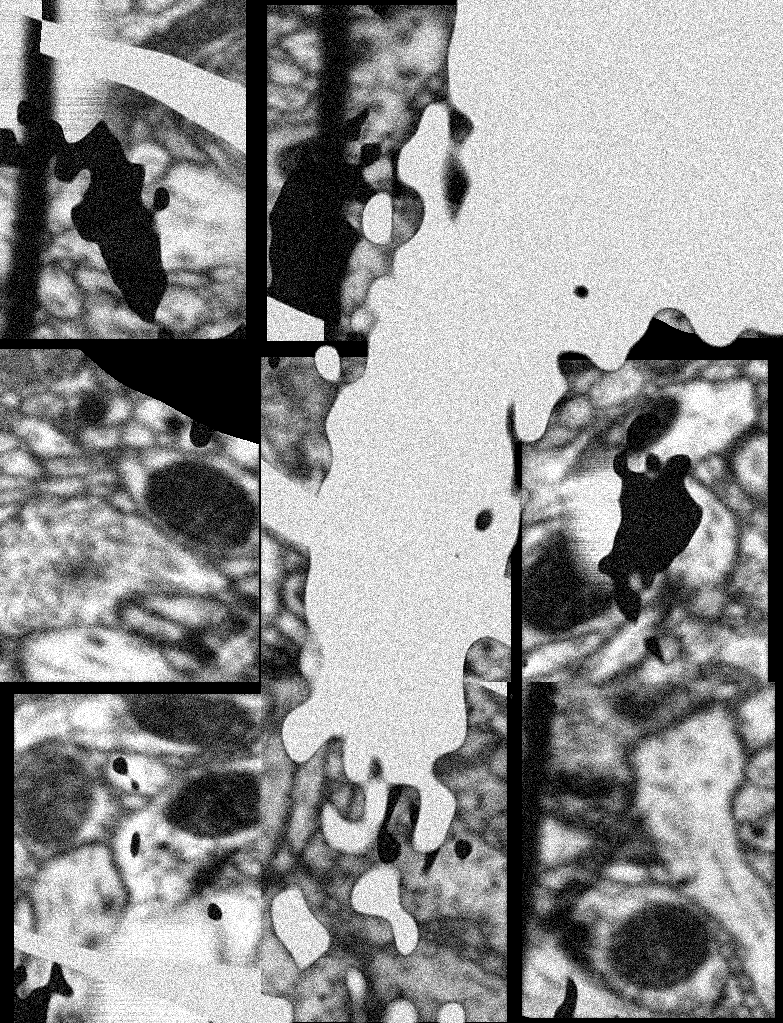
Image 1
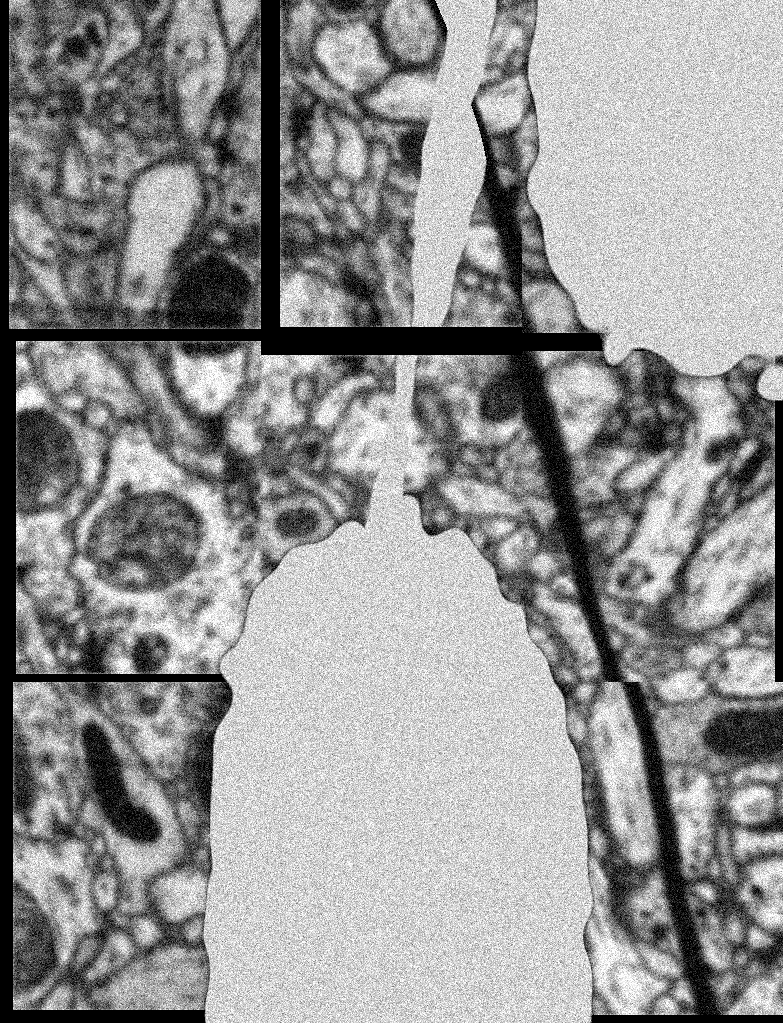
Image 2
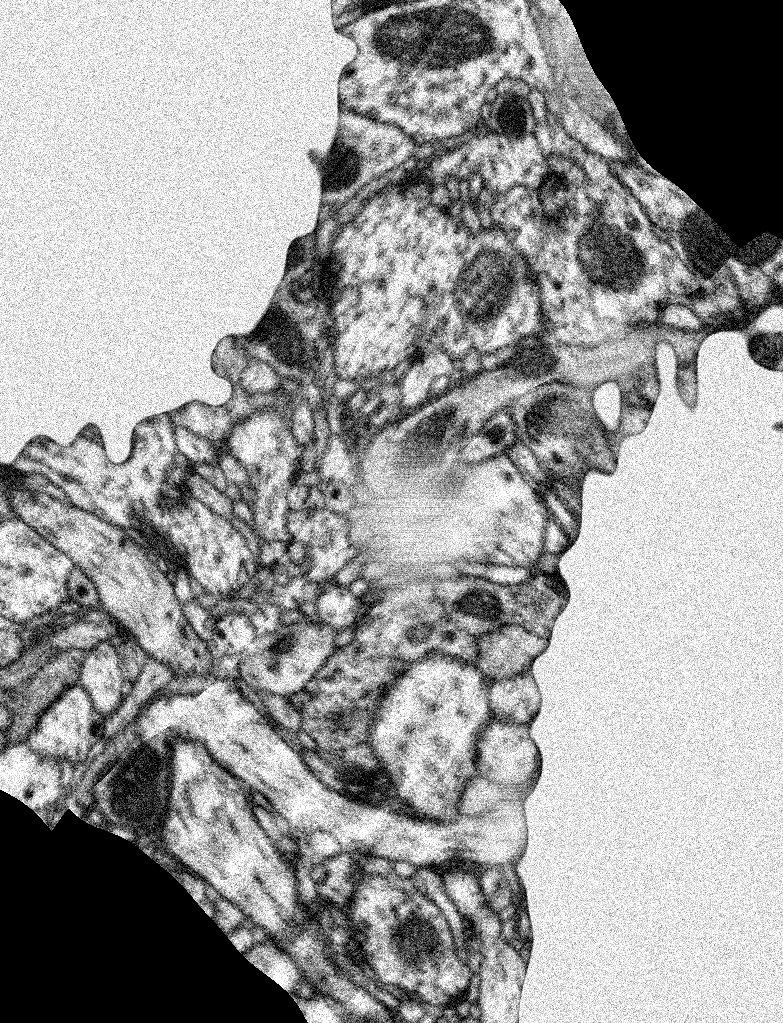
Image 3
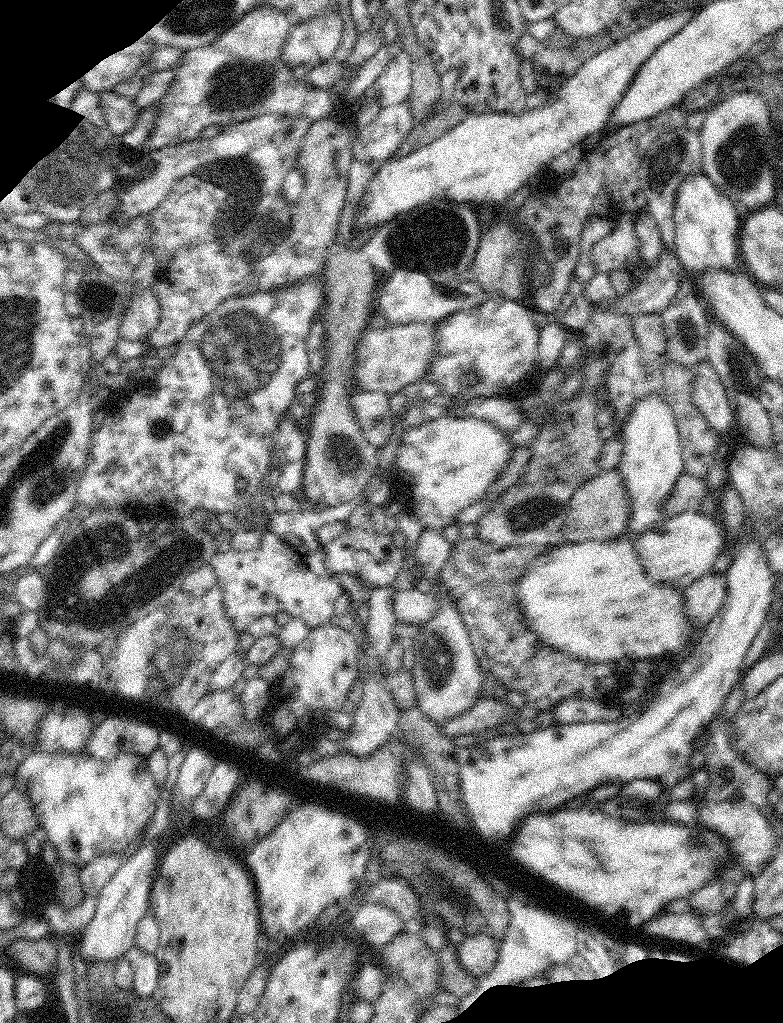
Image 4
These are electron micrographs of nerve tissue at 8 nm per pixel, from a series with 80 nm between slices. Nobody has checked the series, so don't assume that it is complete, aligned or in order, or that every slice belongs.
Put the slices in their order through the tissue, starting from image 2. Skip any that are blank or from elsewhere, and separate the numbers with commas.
2, 4, 3, 1

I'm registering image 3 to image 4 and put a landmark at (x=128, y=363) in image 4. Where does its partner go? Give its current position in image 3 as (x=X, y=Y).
(x=459, y=167)

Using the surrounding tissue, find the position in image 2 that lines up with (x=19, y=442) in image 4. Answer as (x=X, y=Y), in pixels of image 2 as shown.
(x=80, y=772)

